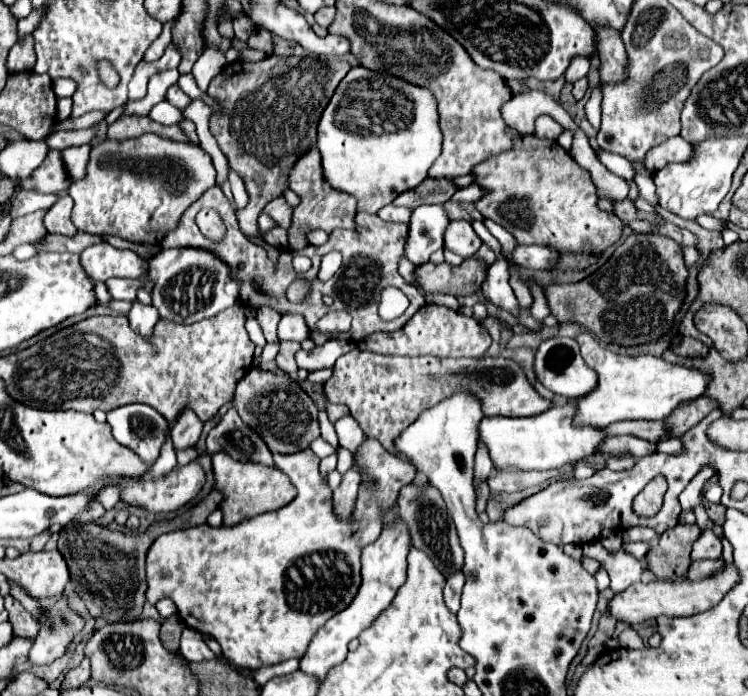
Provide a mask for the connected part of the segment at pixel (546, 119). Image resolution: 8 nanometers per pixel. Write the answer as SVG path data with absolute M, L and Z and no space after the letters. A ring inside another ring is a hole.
M540 116L540 118L536 120L534 136L538 136L538 138L548 138L548 140L556 140L560 132L562 132L562 126L560 126L556 120L552 120L550 116Z

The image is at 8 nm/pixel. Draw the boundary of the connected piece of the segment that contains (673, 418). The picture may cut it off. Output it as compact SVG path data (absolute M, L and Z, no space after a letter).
M698 398L692 404L684 406L684 408L676 408L666 420L662 420L666 424L666 432L670 432L670 436L682 436L684 432L688 432L694 424L698 424L698 420L702 420L706 414L710 414L712 410L716 410L718 404L714 404L708 398Z

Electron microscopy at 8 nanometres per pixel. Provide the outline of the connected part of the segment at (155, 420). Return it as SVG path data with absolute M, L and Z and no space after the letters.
M126 404L108 412L114 438L130 448L146 466L152 466L166 442L170 424L148 404Z

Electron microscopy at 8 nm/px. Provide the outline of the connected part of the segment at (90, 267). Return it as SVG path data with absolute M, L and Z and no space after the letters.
M106 242L94 244L80 254L80 264L92 280L106 282L108 278L138 278L148 264L132 250L118 250Z

